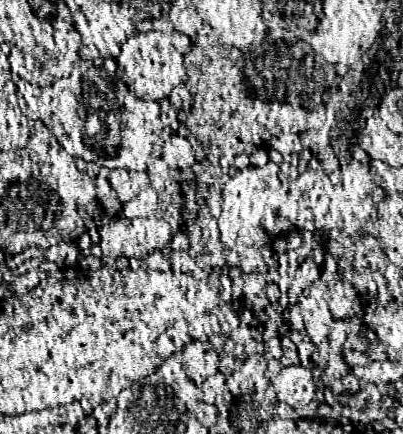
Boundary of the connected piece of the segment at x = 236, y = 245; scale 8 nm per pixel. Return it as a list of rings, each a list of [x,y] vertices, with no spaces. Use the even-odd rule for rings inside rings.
[[[350,159],[346,165],[342,165],[340,169],[326,173],[326,171],[304,171],[300,173],[296,179],[288,179],[282,175],[280,167],[272,161],[268,161],[264,167],[246,167],[236,171],[224,185],[222,189],[222,215],[218,221],[220,227],[220,239],[222,243],[240,253],[244,259],[252,259],[254,257],[254,265],[240,265],[240,269],[244,273],[256,271],[258,263],[260,263],[260,249],[266,245],[268,241],[268,233],[274,236],[276,233],[286,232],[292,227],[292,223],[299,230],[306,229],[313,232],[315,230],[314,221],[316,219],[326,219],[332,225],[344,225],[344,233],[348,233],[352,239],[356,239],[358,233],[372,233],[374,237],[378,235],[378,223],[374,219],[374,209],[372,209],[372,189],[374,189],[374,181],[368,173],[368,165],[360,163],[356,159]]]

